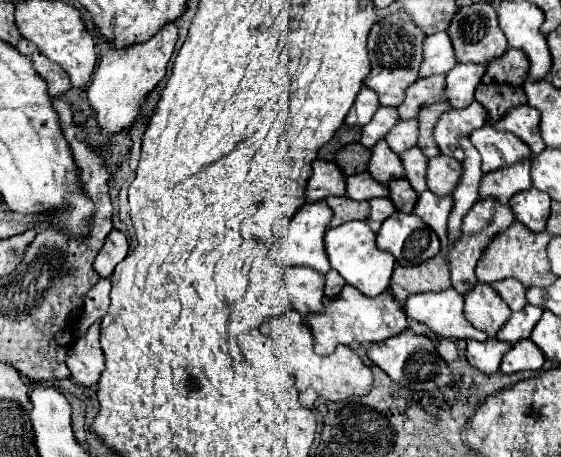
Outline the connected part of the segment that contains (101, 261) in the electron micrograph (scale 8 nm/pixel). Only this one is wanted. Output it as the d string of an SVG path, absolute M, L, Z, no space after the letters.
M113 228L109 232L103 248L99 250L95 262L93 262L95 270L99 272L99 276L103 276L103 278L105 276L111 276L113 270L115 270L115 266L127 256L127 248L129 248L129 244L127 244L125 234Z

